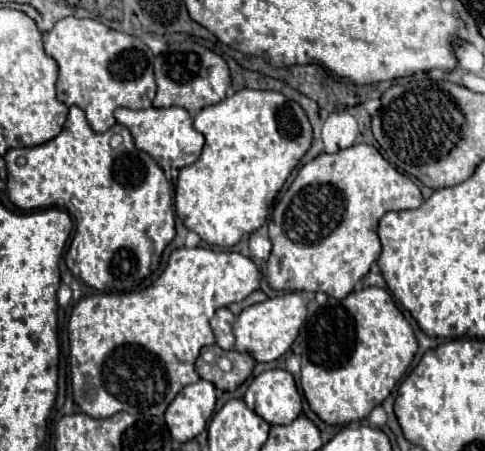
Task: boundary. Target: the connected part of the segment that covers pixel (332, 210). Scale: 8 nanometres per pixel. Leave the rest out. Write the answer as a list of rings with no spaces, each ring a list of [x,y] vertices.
[[[355,144],[349,150],[335,154],[319,154],[307,162],[287,194],[275,204],[269,218],[269,240],[273,242],[271,258],[267,262],[267,282],[281,292],[325,292],[337,300],[345,298],[353,286],[369,272],[371,264],[381,254],[377,236],[377,222],[389,210],[419,208],[423,204],[419,188],[403,174],[399,174],[373,146]]]

